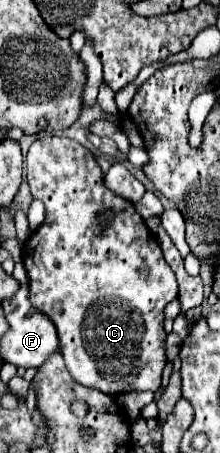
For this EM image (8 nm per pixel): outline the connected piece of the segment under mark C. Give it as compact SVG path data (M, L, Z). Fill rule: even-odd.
M41 135L27 151L27 181L33 199L41 199L47 209L45 223L23 247L23 265L29 275L29 299L45 313L59 337L59 351L75 381L99 389L107 395L129 391L159 391L161 373L167 363L163 329L163 309L177 297L177 281L163 259L161 247L147 229L133 203L113 195L103 185L103 175L81 143L61 135ZM113 211L113 221L101 225L99 215Z

